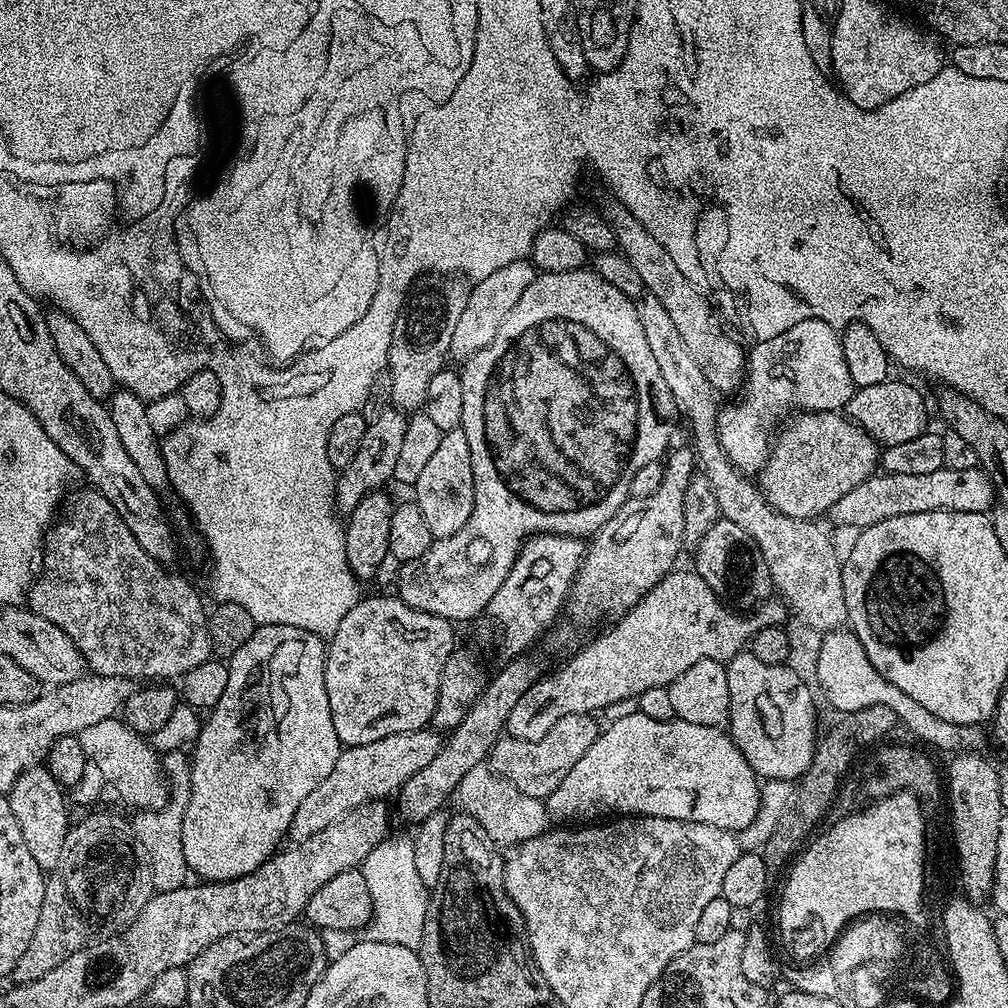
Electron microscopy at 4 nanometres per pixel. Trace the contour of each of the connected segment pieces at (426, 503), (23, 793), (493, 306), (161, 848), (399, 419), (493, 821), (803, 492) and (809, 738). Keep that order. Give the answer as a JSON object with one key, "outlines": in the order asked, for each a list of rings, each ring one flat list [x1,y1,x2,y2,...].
{"outlines":[[[460,428,444,433,438,450,422,469,414,492,414,502,418,510,422,510,422,518,426,518,426,526,430,526,430,534,435,539,458,534,458,530,466,526,474,510,474,466,470,466,470,446,466,442,466,434]],[[46,768,27,769,12,784,8,793,11,809,18,819,22,838,30,849,30,854,38,862,41,869,51,872,61,858,63,843,70,827,68,820,68,802,60,782]],[[531,259,515,260,510,262,502,270,494,270,486,278,475,281,471,285,466,310,462,310,462,318,458,318,458,326,454,326,454,334,450,338,449,357,454,361,463,362,469,360,480,348,485,348,490,342,494,342,494,334,498,334,498,326,506,322,506,314,514,310,518,298,530,282,534,282,537,276,536,267,532,265]],[[191,763,184,764,168,764,163,765,163,775,166,777,167,783,170,785,170,795,168,800,160,808,151,810,140,810,135,813,136,817,131,817,130,823,133,832,136,834,136,843,140,845,147,861,148,868,152,872,152,887,156,892,169,892,170,890,178,890,185,887,186,854,182,854,182,818,184,811,188,805,190,798,190,786,192,785,192,766]],[[390,406,386,410,382,410,382,414,378,414,378,419,370,422,366,426,366,434,362,434,362,442,358,445,358,454,354,454,354,462,350,462,350,466,339,469,336,477,336,510,337,513,347,514,354,510,354,506,358,506,358,502,362,502,362,498,371,492,379,492,385,487,384,483,389,483,394,474,394,466,398,462,398,453,402,447,406,435,406,426,408,425,408,416,401,412,399,408]],[[487,763,474,766,474,770,466,773,458,789,459,807,482,826,489,840,497,846,509,844,515,846,547,832,550,827,550,815,545,801,532,798,530,794,522,794,518,786,502,779,497,772,492,771]],[[801,411,779,429,768,460,758,473,758,487,772,511,803,520,820,518,823,512,825,515,834,506,834,502,838,502,838,498,842,498,842,494,850,494,854,486,866,482,866,478,877,471,881,453,871,434,849,420,847,415,840,412]],[[751,650,727,661,730,710,727,731,757,777,799,781,816,753,816,704,808,684,788,664,766,666]]]}

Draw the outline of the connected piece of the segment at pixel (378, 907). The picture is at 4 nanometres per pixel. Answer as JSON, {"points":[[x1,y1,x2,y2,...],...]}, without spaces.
{"points":[[383,840,381,844,374,846,374,850,370,850,358,871,366,878,366,886,370,886,372,899,372,920,363,929,363,939,419,949,430,892,424,887,422,878,418,876,418,869,414,866,412,840]]}

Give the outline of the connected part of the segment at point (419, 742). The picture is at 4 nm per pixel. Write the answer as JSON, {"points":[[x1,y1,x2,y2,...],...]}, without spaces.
{"points":[[427,727,390,734,390,738,378,738,378,742,366,742,366,746,345,747,338,762,334,762,334,770,330,770,330,775,311,794,306,794,302,806,298,806,298,814,292,819,291,839,299,842,310,838,338,822,338,818,350,810,371,800,384,800,391,792,393,795,406,781,414,778,422,766,428,765,441,747,441,733]]}

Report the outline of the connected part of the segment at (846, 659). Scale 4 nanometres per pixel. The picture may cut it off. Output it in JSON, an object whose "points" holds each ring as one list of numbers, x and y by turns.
{"points":[[833,630,825,633,821,640,823,642,816,658,816,680,827,702,838,710,837,713,847,714,878,704,889,706,894,710,897,721,903,727,905,725,912,735,940,750,948,751,948,754,984,750,988,736,981,725,946,722,931,714,926,706,919,705,908,694,903,694,873,666,854,632]]}

